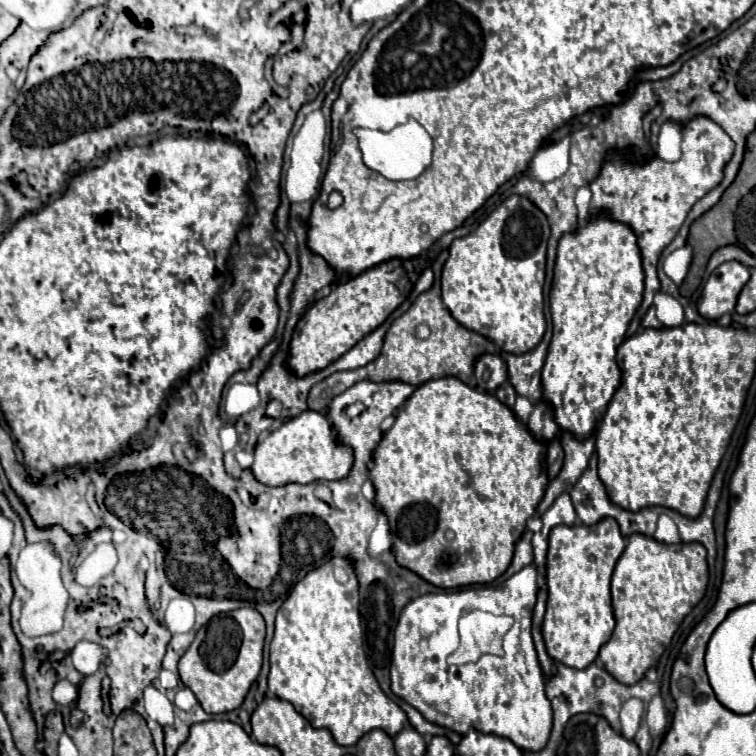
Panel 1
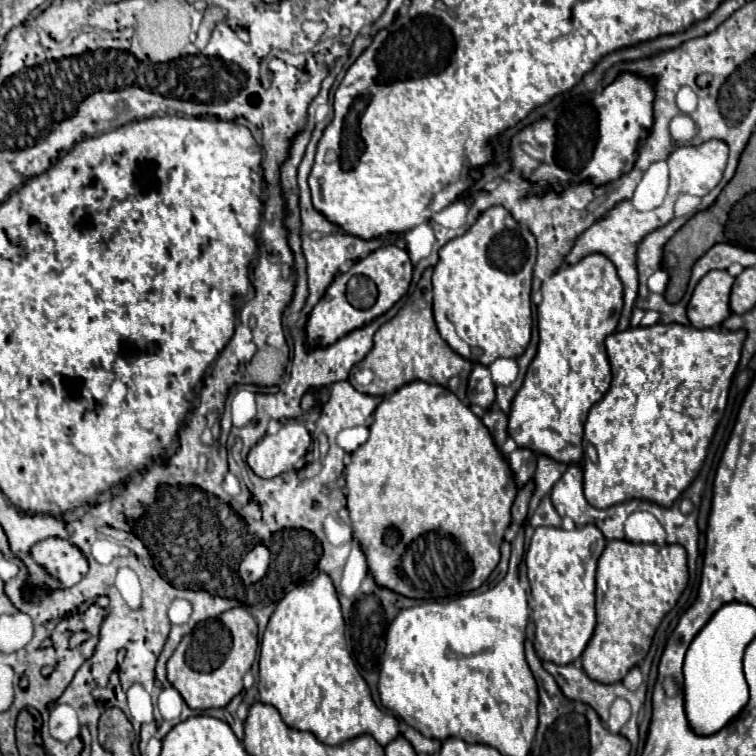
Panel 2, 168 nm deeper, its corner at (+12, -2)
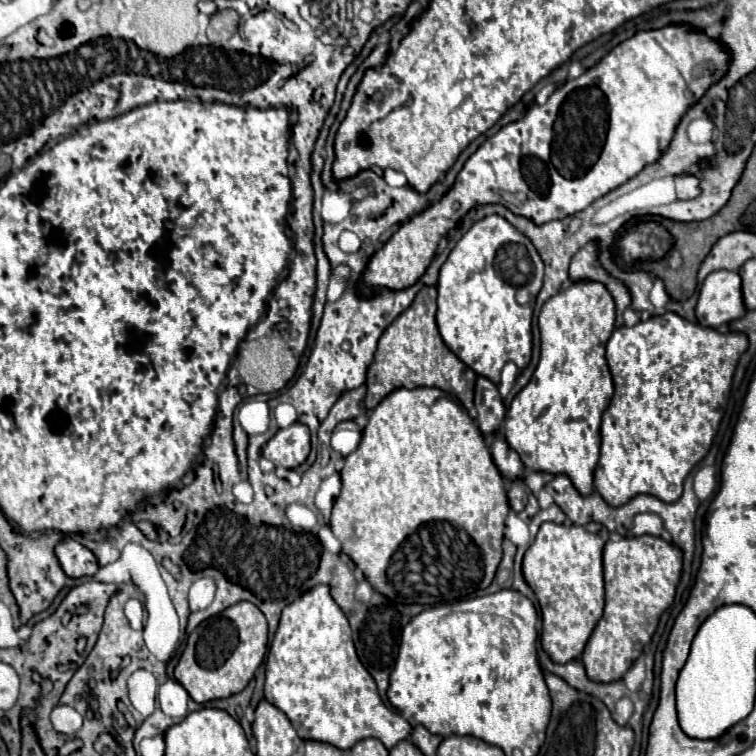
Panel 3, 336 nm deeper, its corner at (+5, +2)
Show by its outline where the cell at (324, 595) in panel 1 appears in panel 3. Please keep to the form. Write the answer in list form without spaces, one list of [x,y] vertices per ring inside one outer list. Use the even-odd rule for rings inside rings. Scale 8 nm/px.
[[[315,586],[295,602],[291,602],[287,608],[283,608],[277,634],[271,642],[265,662],[264,698],[289,718],[301,738],[325,742],[339,750],[349,750],[363,738],[377,738],[389,750],[399,740],[409,738],[409,722],[381,702],[377,684],[355,652],[349,622],[337,602],[331,598],[329,586]]]

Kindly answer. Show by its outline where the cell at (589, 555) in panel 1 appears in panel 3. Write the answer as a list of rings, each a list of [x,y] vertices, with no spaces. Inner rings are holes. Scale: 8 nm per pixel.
[[[545,522],[537,532],[535,542],[529,546],[529,550],[523,556],[523,578],[533,588],[541,606],[541,618],[543,618],[541,646],[549,654],[549,658],[557,664],[571,662],[583,652],[595,624],[603,616],[603,600],[605,600],[603,546],[607,540],[609,540],[607,528],[603,528],[597,522],[589,522],[585,526],[563,526],[563,524]]]

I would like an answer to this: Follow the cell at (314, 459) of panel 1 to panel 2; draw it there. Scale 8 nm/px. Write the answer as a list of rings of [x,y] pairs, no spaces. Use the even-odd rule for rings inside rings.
[[[288,420],[276,434],[266,434],[248,452],[248,466],[260,478],[276,478],[296,466],[310,446],[308,430],[296,420]]]

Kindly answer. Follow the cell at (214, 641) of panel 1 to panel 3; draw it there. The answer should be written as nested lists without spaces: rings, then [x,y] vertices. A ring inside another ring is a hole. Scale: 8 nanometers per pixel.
[[[251,602],[229,606],[221,614],[201,622],[187,638],[187,646],[175,668],[175,680],[195,702],[229,698],[241,692],[268,651],[268,623],[263,612]]]

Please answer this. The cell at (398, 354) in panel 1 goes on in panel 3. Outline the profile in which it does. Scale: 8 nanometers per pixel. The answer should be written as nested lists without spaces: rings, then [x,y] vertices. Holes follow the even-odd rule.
[[[423,288],[413,304],[399,314],[393,324],[383,332],[379,338],[379,348],[374,355],[374,362],[367,370],[365,396],[365,410],[373,410],[389,392],[397,388],[419,388],[419,386],[433,386],[447,394],[453,394],[467,414],[475,420],[477,412],[473,406],[473,390],[477,374],[467,368],[441,340],[437,322],[435,322],[435,290]],[[375,383],[375,384],[374,384]]]

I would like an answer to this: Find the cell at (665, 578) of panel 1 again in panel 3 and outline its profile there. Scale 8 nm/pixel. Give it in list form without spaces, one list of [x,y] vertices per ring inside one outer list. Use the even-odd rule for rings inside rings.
[[[643,534],[631,538],[609,540],[603,550],[603,571],[605,586],[605,606],[603,618],[597,622],[585,650],[583,650],[583,666],[589,680],[595,682],[615,682],[625,676],[625,672],[633,666],[633,662],[641,656],[643,646],[651,640],[661,614],[671,606],[675,598],[675,588],[681,576],[681,550],[675,544],[665,542],[663,538]]]

